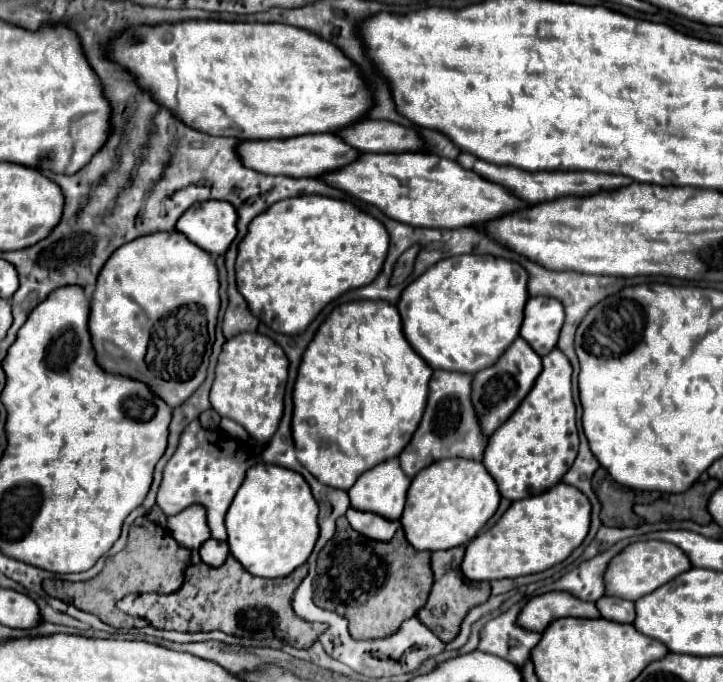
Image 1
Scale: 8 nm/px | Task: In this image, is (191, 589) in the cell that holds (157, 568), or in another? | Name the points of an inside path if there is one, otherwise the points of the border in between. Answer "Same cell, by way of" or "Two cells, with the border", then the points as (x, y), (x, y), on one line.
Two cells, with the border (117, 610), (118, 600), (121, 600), (128, 594), (171, 594), (176, 592), (184, 583), (186, 568), (191, 565)

